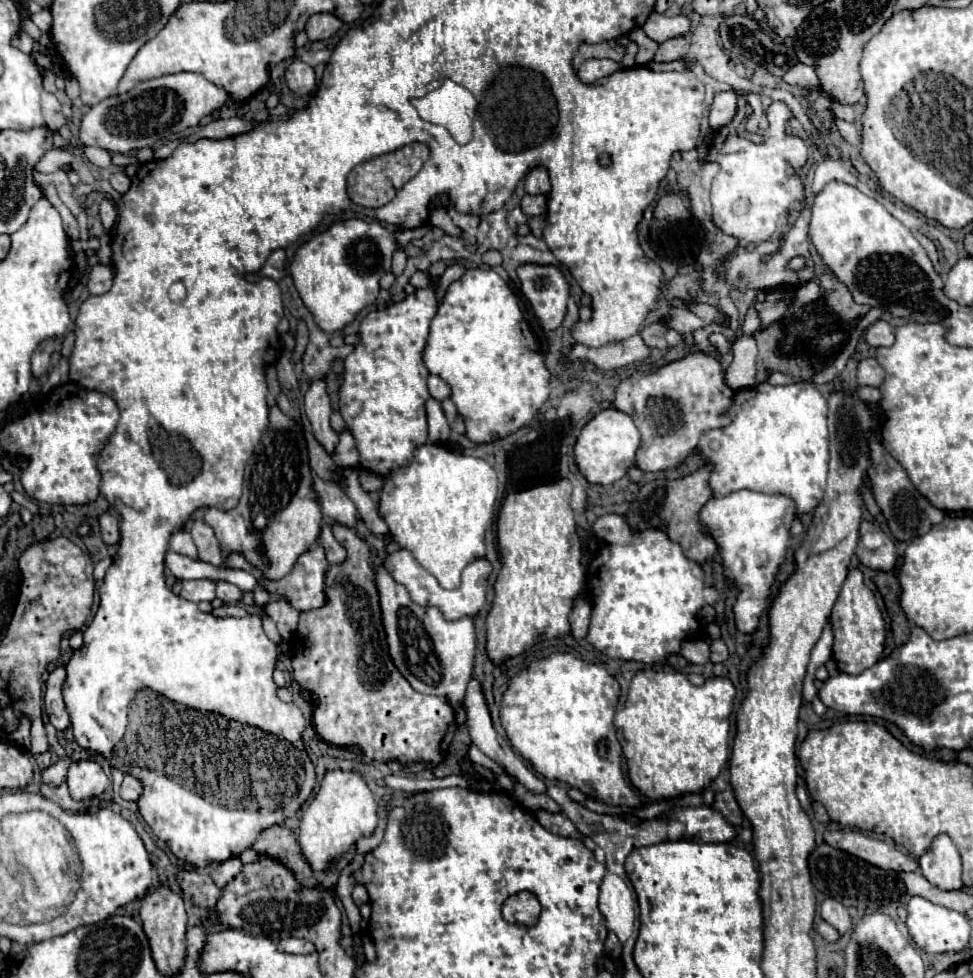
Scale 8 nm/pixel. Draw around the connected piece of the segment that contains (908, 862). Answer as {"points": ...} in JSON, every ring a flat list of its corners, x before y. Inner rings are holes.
{"points":[[824,831,824,841,836,849,848,851,880,869,894,869,894,871,916,871,918,863,910,859,906,853,888,845,880,839,868,837,860,831]]}

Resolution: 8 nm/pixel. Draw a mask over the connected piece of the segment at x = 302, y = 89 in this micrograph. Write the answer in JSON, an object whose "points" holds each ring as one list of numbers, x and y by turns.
{"points":[[294,59,288,69,286,69,286,83,288,87,294,91,294,93,302,93,302,95,310,95,316,91,316,75,314,75,314,69,300,61,300,59]]}

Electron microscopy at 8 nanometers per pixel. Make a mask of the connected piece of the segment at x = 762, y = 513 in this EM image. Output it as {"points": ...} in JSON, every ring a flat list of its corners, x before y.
{"points":[[734,491,726,497,712,497,698,513,704,535,712,537,720,547,726,583,740,589,734,603,734,617,736,629,746,635,758,629,760,615,768,607,772,585,792,545,790,525,794,521,794,511,796,505,784,495]]}

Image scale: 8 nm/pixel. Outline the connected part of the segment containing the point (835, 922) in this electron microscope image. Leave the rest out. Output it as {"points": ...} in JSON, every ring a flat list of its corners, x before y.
{"points":[[824,899,822,907,820,907,820,915,824,921,828,921,832,927,836,927,840,931,840,935,850,931,850,927,852,927,848,909,842,903,838,903,836,899]]}

